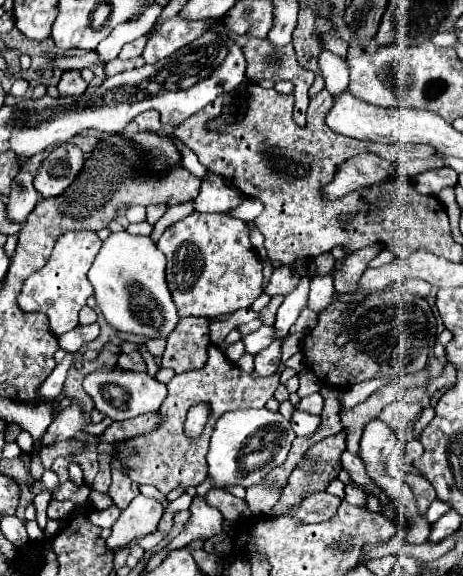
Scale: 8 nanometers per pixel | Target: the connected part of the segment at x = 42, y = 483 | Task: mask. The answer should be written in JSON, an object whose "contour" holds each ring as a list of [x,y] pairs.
{"contour":[[[48,469],[44,471],[42,479],[40,479],[38,483],[34,483],[30,489],[32,489],[34,495],[38,495],[38,493],[42,493],[42,491],[50,491],[50,493],[54,493],[54,489],[58,487],[58,483],[60,483],[60,479],[56,477],[56,473],[51,469]]]}

